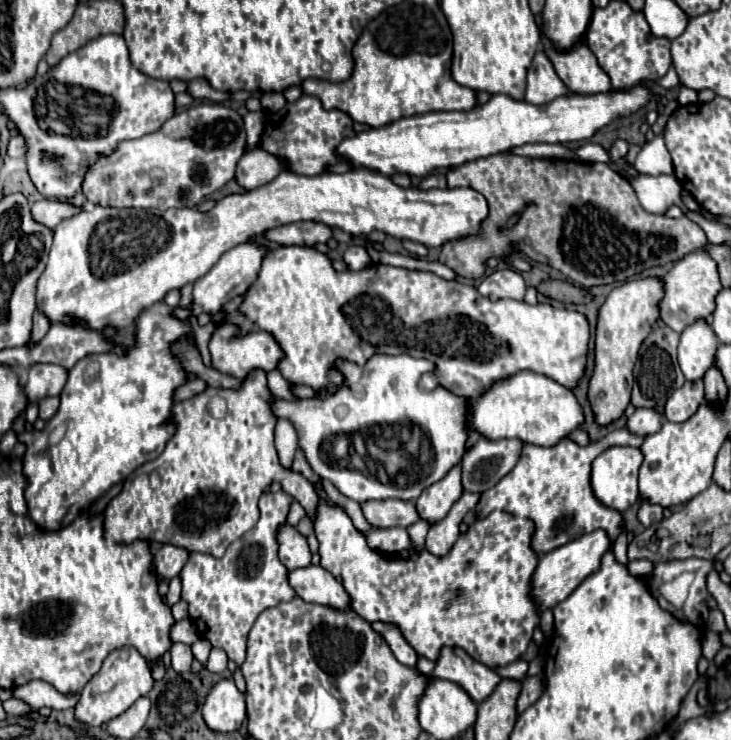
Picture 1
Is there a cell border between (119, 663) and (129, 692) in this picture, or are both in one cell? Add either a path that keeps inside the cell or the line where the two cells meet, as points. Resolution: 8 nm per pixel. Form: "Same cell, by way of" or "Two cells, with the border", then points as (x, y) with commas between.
Same cell, by way of (133, 677)

